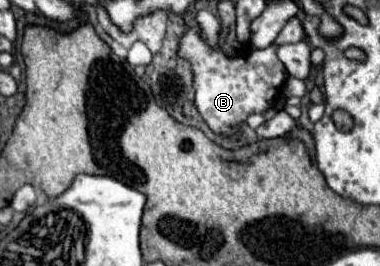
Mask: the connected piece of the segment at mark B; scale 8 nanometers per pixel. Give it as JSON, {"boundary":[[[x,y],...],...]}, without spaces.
{"boundary":[[[291,17],[281,29],[275,43],[263,51],[245,51],[237,57],[227,57],[221,49],[211,49],[201,37],[199,31],[189,29],[181,39],[179,55],[191,61],[193,67],[193,87],[195,87],[195,105],[207,125],[221,135],[235,133],[235,125],[245,121],[249,113],[265,111],[273,105],[273,99],[279,87],[287,79],[284,65],[275,55],[275,47],[281,43],[297,43],[305,39],[303,25],[297,17]]]}

